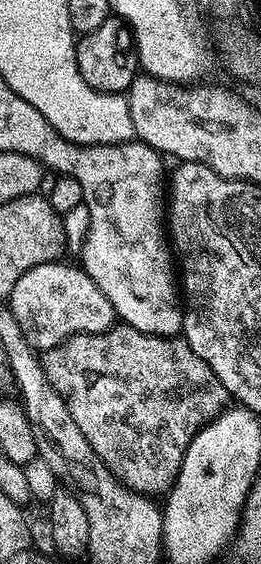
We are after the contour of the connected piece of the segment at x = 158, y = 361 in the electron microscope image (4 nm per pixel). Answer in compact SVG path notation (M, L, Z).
M113 324L110 329L97 334L76 334L73 338L60 342L54 348L43 351L42 363L46 380L50 382L52 390L58 392L58 396L66 404L70 416L74 418L74 424L78 424L78 429L82 432L82 436L86 436L90 448L94 448L98 460L102 460L102 464L106 464L106 468L125 489L133 490L135 494L167 495L182 468L182 460L186 456L186 448L190 448L190 440L194 440L194 436L203 426L210 424L230 406L230 395L228 389L222 384L222 380L218 380L218 376L212 371L210 364L206 364L206 360L202 360L202 356L198 356L198 352L194 352L194 348L190 348L190 344L180 336L153 336L144 334L141 330L135 330L133 326Z

